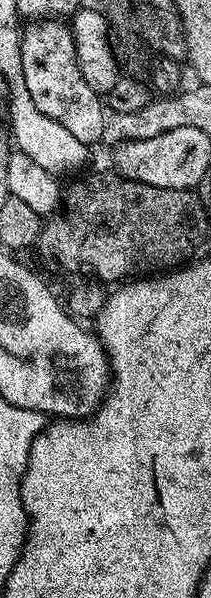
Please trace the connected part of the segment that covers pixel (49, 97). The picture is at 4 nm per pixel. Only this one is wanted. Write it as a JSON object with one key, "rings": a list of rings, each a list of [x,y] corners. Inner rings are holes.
{"rings":[[[60,18],[37,20],[23,29],[20,41],[22,74],[34,98],[34,106],[38,106],[42,114],[54,118],[54,122],[66,126],[66,130],[70,130],[78,142],[95,145],[95,140],[99,141],[104,135],[106,112],[101,97],[88,85],[86,78],[82,78],[71,27]]]}

